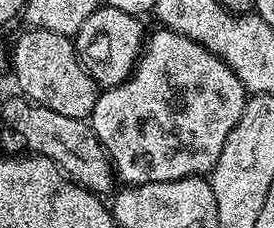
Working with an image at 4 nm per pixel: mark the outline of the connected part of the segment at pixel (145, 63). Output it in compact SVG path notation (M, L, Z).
M156 28L153 34L151 31L147 35L140 52L140 59L136 61L136 68L128 77L128 81L117 86L107 87L97 97L94 108L92 109L90 125L93 132L98 136L102 148L107 152L108 157L112 159L113 171L121 183L129 186L141 186L142 184L150 184L151 182L182 180L183 178L204 176L211 171L212 165L218 160L218 156L222 152L222 144L226 144L226 136L230 136L234 124L238 124L238 116L242 116L242 108L244 107L245 101L246 91L243 84L239 82L239 78L235 75L235 72L218 55L215 55L212 51L208 51L202 44L198 44L184 35L179 35L178 32L165 28Z

